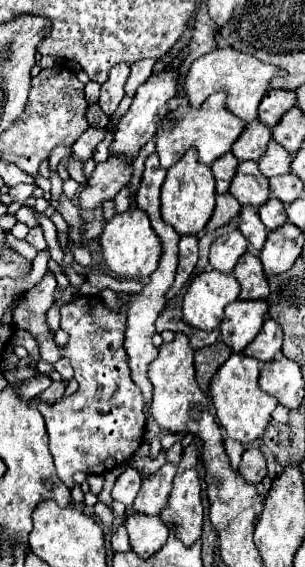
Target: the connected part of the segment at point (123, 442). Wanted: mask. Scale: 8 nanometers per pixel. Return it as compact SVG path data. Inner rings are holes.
M75 296L69 304L61 306L61 330L69 334L69 344L61 348L63 356L69 358L73 370L75 370L75 380L79 382L79 390L67 400L57 400L53 404L37 402L31 400L33 408L37 408L47 426L49 434L49 448L55 458L57 474L61 482L73 490L73 474L75 472L85 472L85 474L103 474L109 472L111 468L119 464L127 464L135 450L143 442L143 394L137 388L137 384L131 380L131 370L127 364L127 352L123 348L123 338L125 338L125 308L121 314L111 312L99 298L91 296Z

